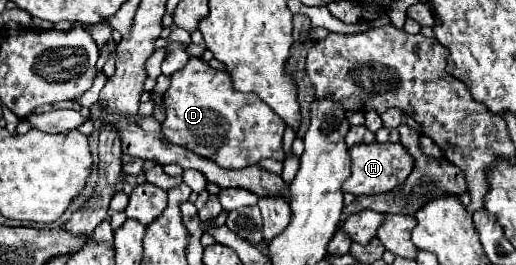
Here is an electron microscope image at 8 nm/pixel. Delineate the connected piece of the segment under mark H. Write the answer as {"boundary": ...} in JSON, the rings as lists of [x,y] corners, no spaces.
{"boundary":[[[370,143],[370,145],[356,145],[350,149],[352,157],[352,175],[344,183],[344,191],[352,195],[376,195],[388,193],[394,187],[402,185],[414,169],[414,157],[406,151],[402,143]]]}

